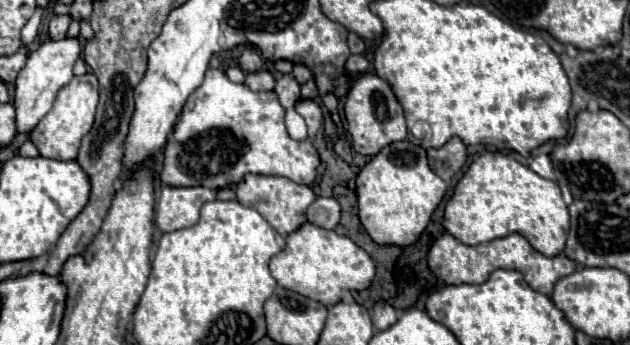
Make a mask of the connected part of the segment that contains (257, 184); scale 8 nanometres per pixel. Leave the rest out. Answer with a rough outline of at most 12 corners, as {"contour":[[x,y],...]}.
{"contour":[[247,174],[237,202],[255,208],[281,236],[305,222],[309,186]]}

